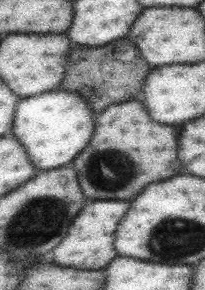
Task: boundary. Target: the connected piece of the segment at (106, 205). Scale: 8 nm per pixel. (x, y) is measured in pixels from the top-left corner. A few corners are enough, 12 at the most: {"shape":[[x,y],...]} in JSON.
{"shape":[[127,200],[85,204],[53,250],[55,265],[105,269]]}

